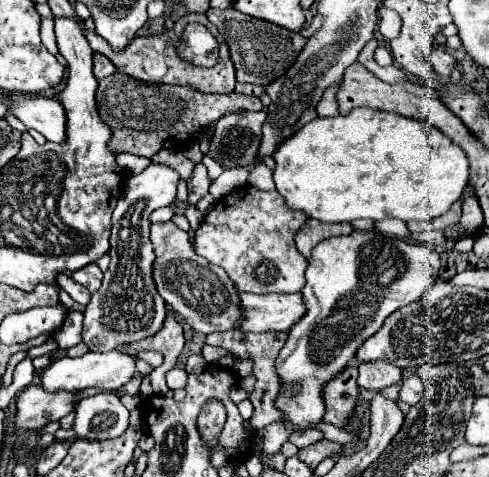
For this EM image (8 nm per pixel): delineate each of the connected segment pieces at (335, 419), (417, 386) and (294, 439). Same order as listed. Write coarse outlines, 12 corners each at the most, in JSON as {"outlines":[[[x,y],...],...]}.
{"outlines":[[[357,359],[323,389],[323,421],[343,427],[359,395]],[[409,375],[401,383],[399,399],[415,405],[423,397],[423,383]],[[307,429],[289,435],[289,441],[303,449],[323,439],[321,431]]]}

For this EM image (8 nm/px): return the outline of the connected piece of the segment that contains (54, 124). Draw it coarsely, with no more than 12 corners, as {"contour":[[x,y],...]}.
{"contour":[[19,91],[5,95],[11,115],[47,141],[65,141],[57,99]]}

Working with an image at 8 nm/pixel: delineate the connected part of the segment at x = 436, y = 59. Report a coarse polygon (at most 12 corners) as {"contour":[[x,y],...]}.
{"contour":[[445,49],[431,53],[435,71],[449,77],[459,59]]}

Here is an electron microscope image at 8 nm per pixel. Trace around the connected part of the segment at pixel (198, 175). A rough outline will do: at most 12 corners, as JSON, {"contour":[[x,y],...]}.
{"contour":[[197,163],[187,179],[189,203],[207,195],[211,179],[207,167]]}

